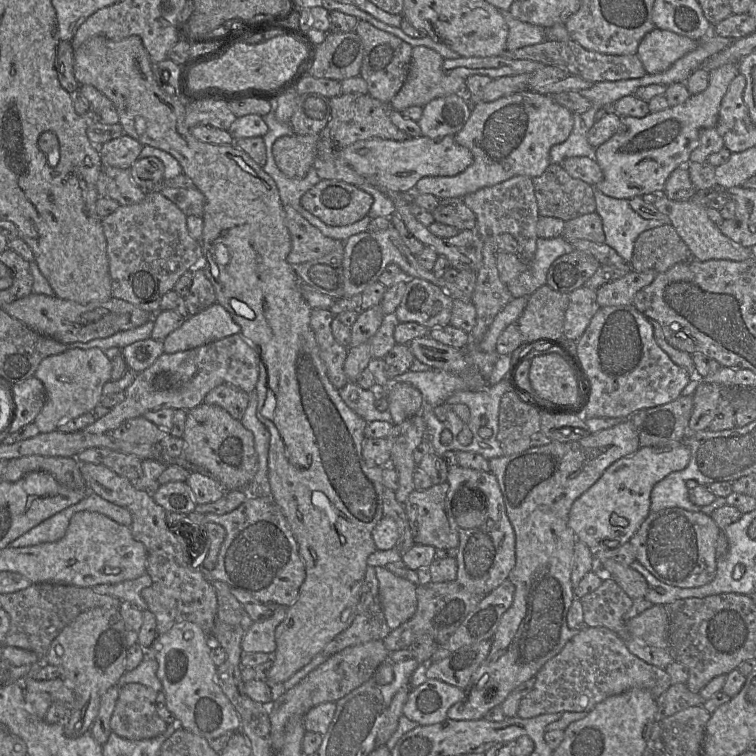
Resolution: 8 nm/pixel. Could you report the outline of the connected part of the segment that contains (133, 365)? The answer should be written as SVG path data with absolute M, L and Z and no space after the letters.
M152 338L134 342L121 349L128 370L139 373L150 367L164 353L163 341Z

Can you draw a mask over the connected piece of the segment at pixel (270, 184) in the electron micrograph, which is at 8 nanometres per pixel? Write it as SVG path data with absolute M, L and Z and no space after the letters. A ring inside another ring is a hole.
M94 36L89 38L74 52L74 75L80 85L94 86L113 102L119 116L119 123L123 127L125 134L139 141L142 145L149 145L171 154L181 165L183 173L191 178L196 188L205 197L205 205L202 215L203 232L200 239L202 260L199 261L199 264L195 268L203 270L205 276L213 285L217 303L228 311L233 321L240 326L240 334L242 337L253 346L259 355L259 378L254 392L257 395L258 401L256 411L257 418L265 425L270 433L268 448L269 496L284 514L290 530L295 537L299 554L306 569L306 578L300 587L298 598L292 605L287 607L286 617L277 626L275 631L276 651L272 655L273 666L266 681L270 686L284 683L298 670L307 665L316 655L321 653L324 647L335 636L347 629L356 615L360 591L368 566L367 558L377 550L372 538L372 531L377 523L384 517L383 493L385 486L383 485L383 467L368 466L362 455L362 444L366 438L365 428L368 423L345 404L338 390L328 379L325 365L320 357L320 351L314 332L310 326L312 309L302 296L300 290L302 283L294 270L294 266L287 262L287 256L291 250L291 238L286 226L284 207L273 178L235 144L209 144L193 137L190 133L190 128L185 122L186 101L183 101L179 97L170 95L157 84L152 72L152 61L140 37L128 36L121 40L112 40L104 36ZM230 299L238 299L246 303L255 312L255 318L249 320L237 314L229 303Z

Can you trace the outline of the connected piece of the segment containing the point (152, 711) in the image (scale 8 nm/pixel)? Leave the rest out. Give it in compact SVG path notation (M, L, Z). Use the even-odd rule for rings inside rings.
M140 683L120 686L110 720L112 732L128 740L144 740L164 734L168 724L157 714L157 692Z

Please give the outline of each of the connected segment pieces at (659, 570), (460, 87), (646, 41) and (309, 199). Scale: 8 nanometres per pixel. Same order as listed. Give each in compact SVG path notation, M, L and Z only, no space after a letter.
M665 508L650 512L638 531L629 540L634 548L636 561L640 562L658 580L680 588L697 588L711 582L716 575L716 542L722 529L703 512L691 512L683 508Z
M413 47L406 80L390 102L390 108L399 112L411 106L423 107L433 99L451 95L466 96L466 81L456 75L444 73L444 58L436 51Z
M654 28L639 43L637 56L647 74L657 74L667 70L698 44L699 41L686 36Z
M323 179L300 200L311 214L329 226L347 226L368 215L373 197L358 186L340 180Z

